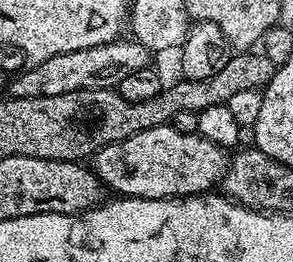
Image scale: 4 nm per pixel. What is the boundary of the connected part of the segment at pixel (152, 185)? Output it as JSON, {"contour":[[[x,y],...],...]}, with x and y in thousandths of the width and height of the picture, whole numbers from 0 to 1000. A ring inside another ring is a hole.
{"contour":[[[577,473],[498,489],[498,504],[352,557],[321,592],[321,645],[358,714],[396,748],[652,756],[659,740],[734,729],[761,698],[782,615],[768,561],[703,534],[676,508],[608,504]]]}

